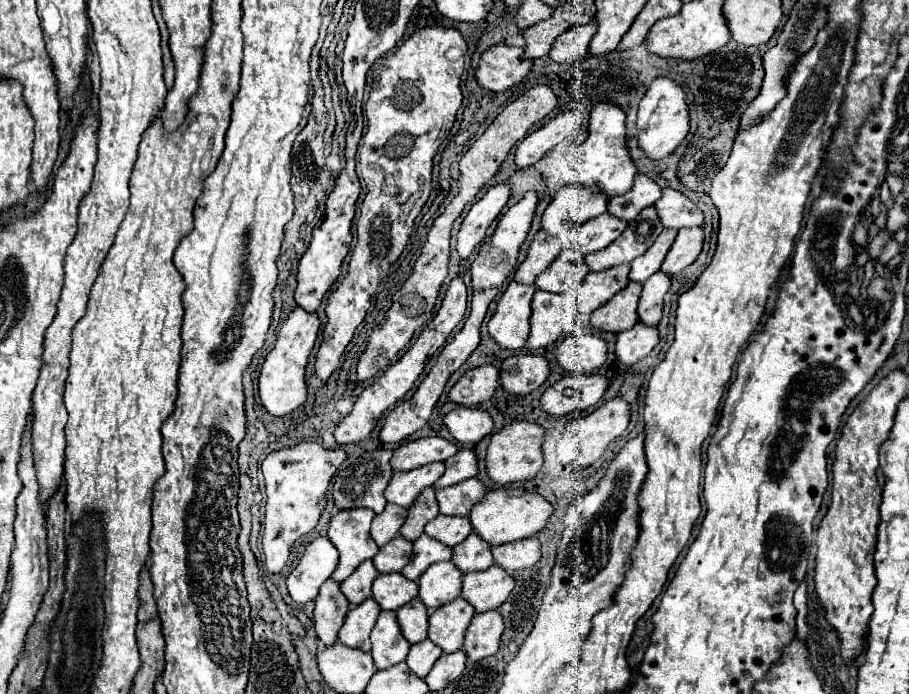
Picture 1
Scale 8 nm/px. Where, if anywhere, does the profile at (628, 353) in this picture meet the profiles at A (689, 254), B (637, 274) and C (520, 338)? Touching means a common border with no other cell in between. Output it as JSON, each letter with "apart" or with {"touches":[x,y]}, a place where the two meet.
{"A":"apart","B":"apart","C":"apart"}

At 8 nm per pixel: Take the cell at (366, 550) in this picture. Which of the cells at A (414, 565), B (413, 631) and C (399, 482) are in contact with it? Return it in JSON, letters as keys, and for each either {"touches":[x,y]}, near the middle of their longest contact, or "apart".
{"A":"apart","B":"apart","C":"apart"}

